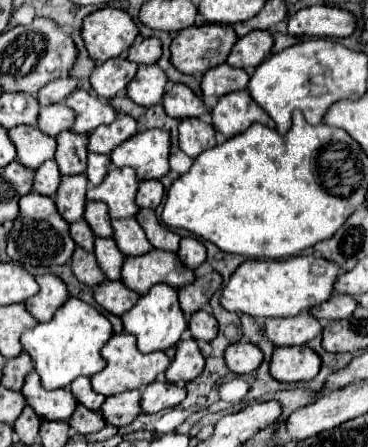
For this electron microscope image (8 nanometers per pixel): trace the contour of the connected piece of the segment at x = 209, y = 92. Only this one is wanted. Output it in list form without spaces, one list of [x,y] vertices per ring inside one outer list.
[[[226,62],[208,70],[202,78],[202,94],[204,96],[224,96],[234,90],[244,90],[250,76],[242,68],[232,68]]]

